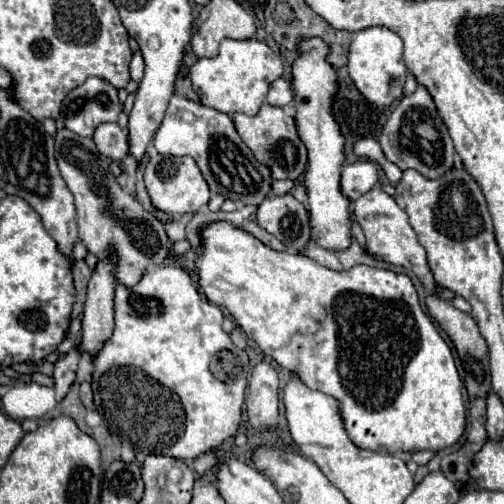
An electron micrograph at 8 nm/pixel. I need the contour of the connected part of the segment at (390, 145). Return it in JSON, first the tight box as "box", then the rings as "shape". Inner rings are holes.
{"box":[378,87,456,179],"shape":[[[418,87],[412,95],[404,97],[398,103],[390,119],[386,121],[378,141],[382,145],[386,159],[398,165],[402,171],[414,169],[426,179],[440,179],[444,173],[448,173],[454,167],[454,159],[456,159],[454,143],[444,127],[444,121],[436,111],[432,97],[424,87]]]}

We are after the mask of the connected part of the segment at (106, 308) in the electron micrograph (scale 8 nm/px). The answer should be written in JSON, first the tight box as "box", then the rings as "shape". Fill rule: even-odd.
{"box":[78,259,116,357],"shape":[[[112,259],[98,261],[88,283],[88,295],[82,311],[82,333],[78,345],[80,353],[96,357],[104,343],[112,337],[114,287],[116,279],[112,273]]]}

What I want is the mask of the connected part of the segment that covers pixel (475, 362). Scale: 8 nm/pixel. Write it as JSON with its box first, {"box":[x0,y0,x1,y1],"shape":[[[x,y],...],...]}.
{"box":[426,295,490,399],"shape":[[[428,295],[426,297],[426,307],[430,311],[430,315],[438,321],[438,325],[448,333],[448,337],[452,339],[456,351],[458,351],[458,357],[462,361],[462,367],[466,371],[466,389],[468,389],[468,395],[470,399],[486,399],[488,393],[490,393],[490,367],[488,367],[488,347],[486,347],[486,341],[484,337],[480,335],[478,331],[478,325],[476,321],[468,315],[468,313],[462,313],[458,311],[450,301],[444,301],[436,295]]]}

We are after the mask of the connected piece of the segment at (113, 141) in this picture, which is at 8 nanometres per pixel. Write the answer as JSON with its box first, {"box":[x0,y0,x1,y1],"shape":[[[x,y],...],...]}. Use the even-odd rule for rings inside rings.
{"box":[94,123,128,161],"shape":[[[102,123],[94,133],[94,143],[112,161],[122,161],[128,153],[128,135],[116,123]]]}

